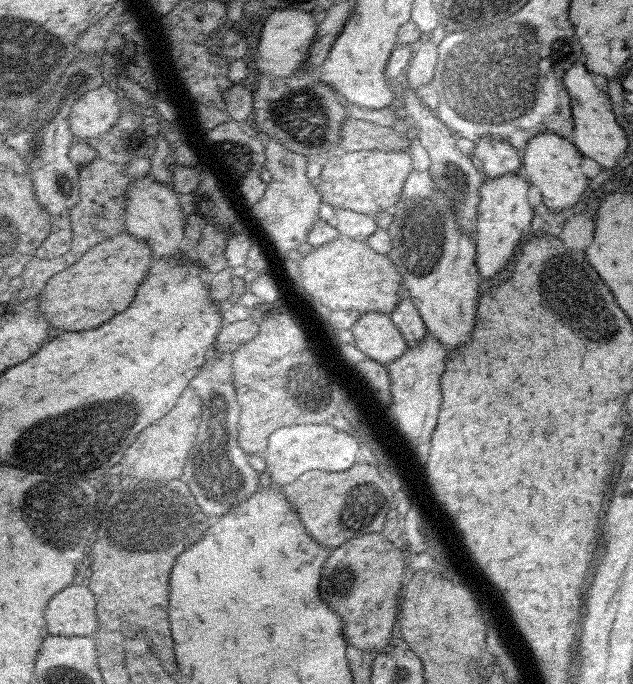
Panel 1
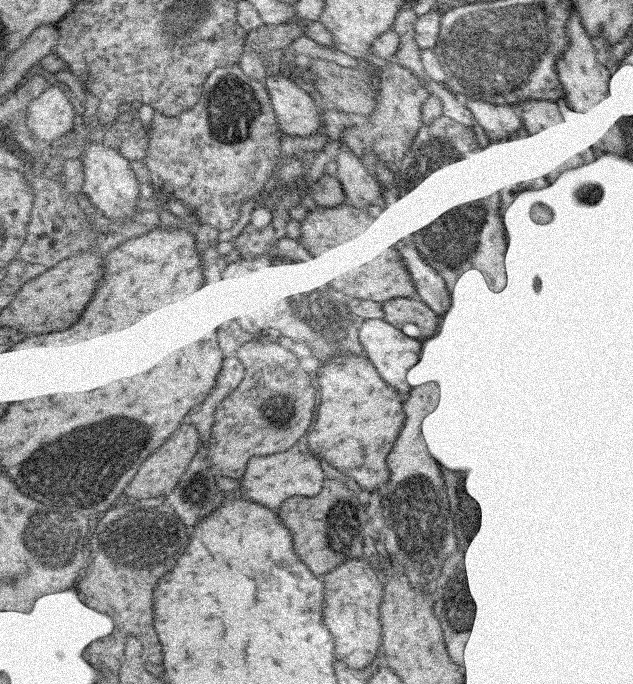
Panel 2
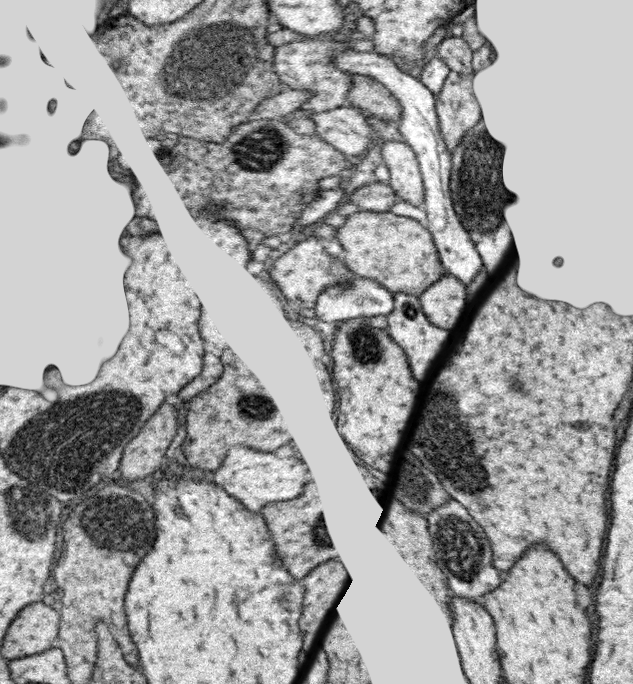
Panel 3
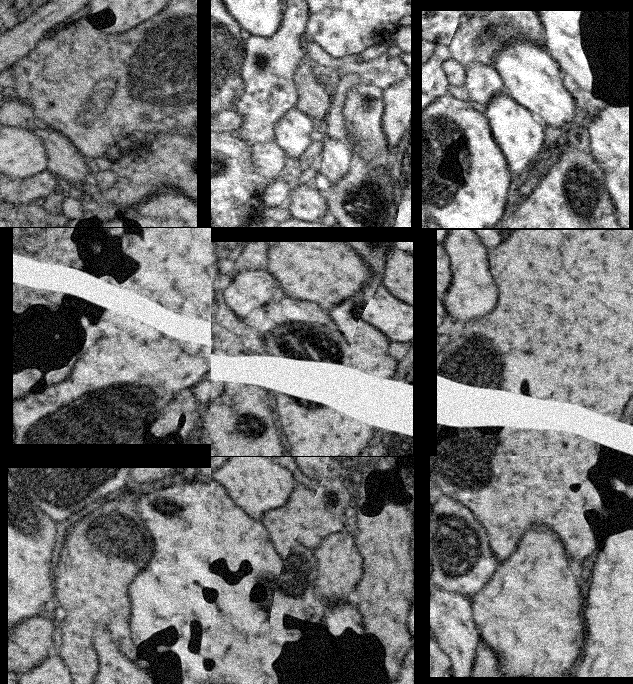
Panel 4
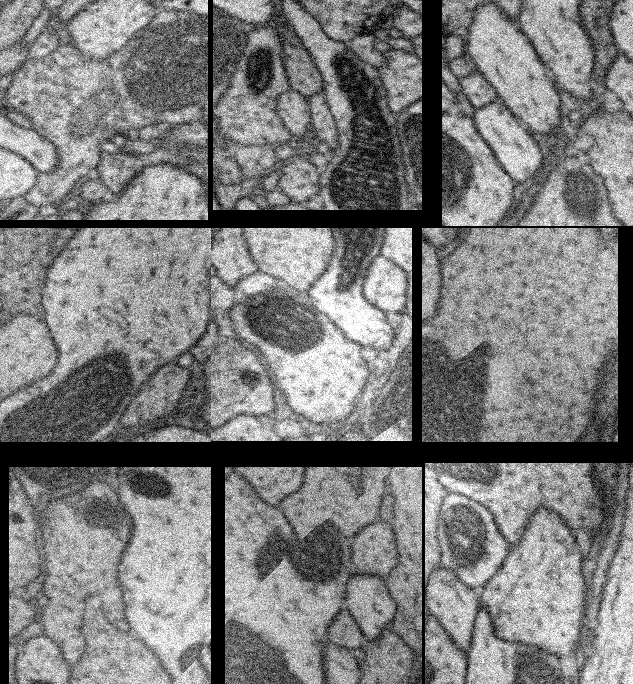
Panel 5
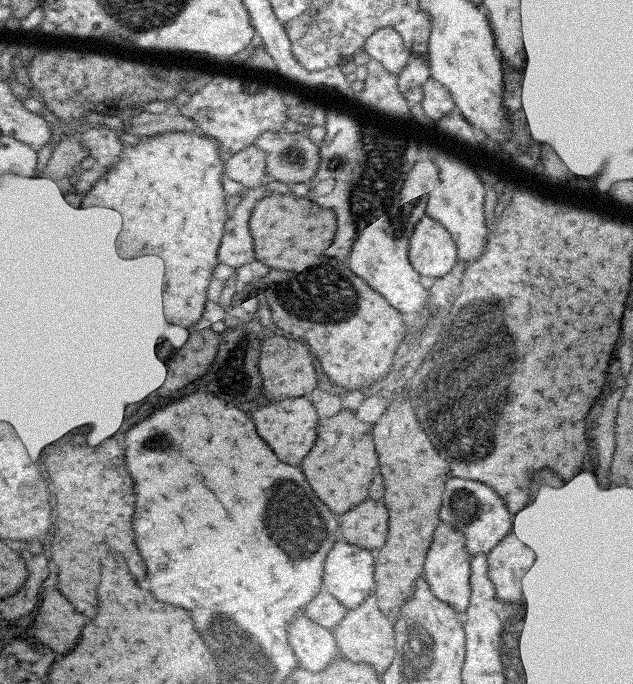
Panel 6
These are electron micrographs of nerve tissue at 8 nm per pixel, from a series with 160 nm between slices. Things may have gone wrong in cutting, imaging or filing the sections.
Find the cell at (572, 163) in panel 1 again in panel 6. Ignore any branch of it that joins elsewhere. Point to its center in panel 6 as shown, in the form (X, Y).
(461, 52)

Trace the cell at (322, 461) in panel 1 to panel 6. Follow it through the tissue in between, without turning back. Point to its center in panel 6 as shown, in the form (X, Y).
(291, 426)

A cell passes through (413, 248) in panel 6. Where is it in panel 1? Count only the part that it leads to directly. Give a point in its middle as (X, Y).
(372, 332)

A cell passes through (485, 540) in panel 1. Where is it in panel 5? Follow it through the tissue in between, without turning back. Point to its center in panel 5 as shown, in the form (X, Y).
(503, 382)

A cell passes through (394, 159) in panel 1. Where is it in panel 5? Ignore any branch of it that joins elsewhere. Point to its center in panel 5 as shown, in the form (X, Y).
(407, 82)

